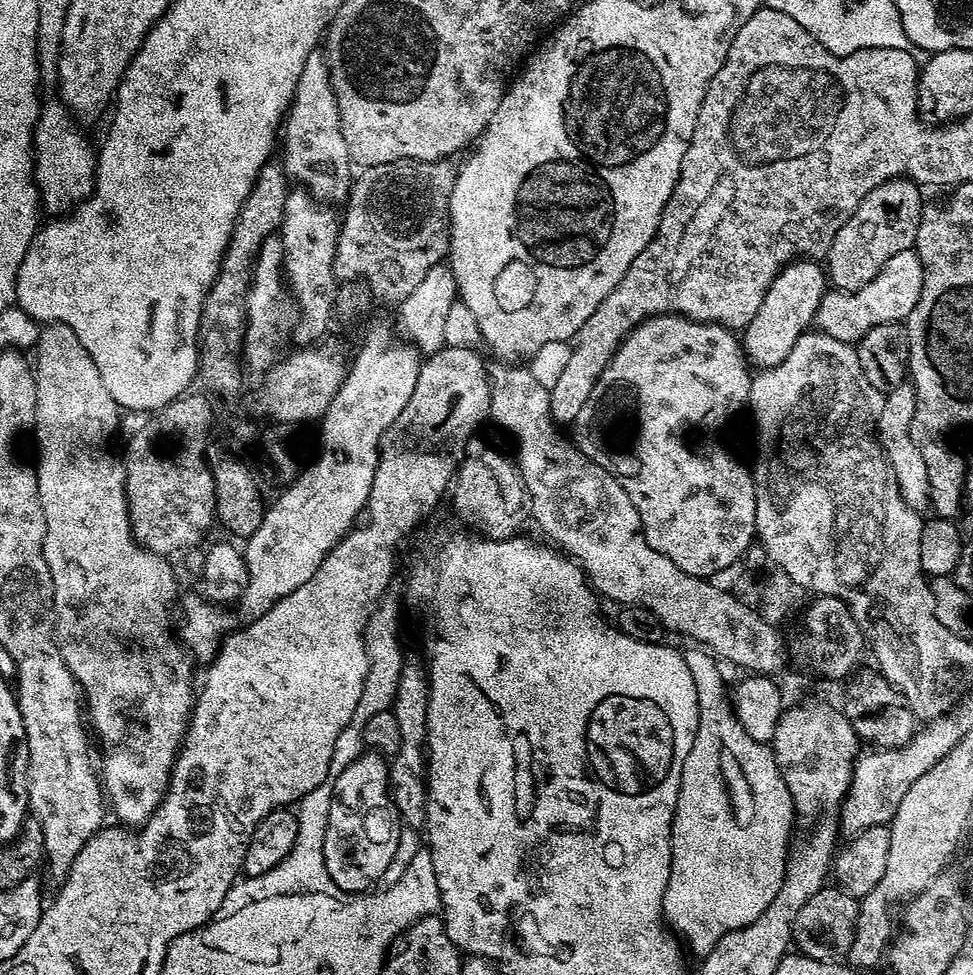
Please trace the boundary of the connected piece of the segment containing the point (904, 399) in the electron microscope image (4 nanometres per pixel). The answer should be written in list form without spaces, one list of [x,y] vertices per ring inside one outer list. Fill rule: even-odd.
[[[902,383],[887,393],[882,414],[876,423],[876,438],[880,441],[880,449],[884,452],[888,465],[892,468],[892,476],[898,484],[898,490],[906,506],[910,506],[915,512],[923,513],[929,507],[930,482],[926,478],[926,462],[922,462],[922,454],[912,431],[915,409],[916,392],[912,389],[911,383]]]

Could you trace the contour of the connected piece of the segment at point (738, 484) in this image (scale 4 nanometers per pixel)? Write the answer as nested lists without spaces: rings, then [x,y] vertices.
[[[652,316],[642,321],[637,328],[632,329],[627,338],[618,345],[616,353],[602,370],[594,388],[590,390],[590,398],[586,398],[582,410],[578,410],[578,418],[570,425],[570,439],[578,451],[606,469],[619,482],[622,490],[630,494],[630,502],[634,510],[638,510],[640,528],[646,534],[646,542],[650,542],[650,546],[654,546],[658,554],[666,554],[666,558],[670,558],[670,562],[674,562],[678,570],[686,570],[686,574],[691,576],[709,578],[716,571],[730,566],[731,563],[743,561],[744,552],[757,539],[756,481],[753,480],[751,471],[745,465],[743,468],[724,449],[724,444],[720,441],[720,431],[739,414],[740,408],[742,412],[747,405],[750,389],[752,389],[750,365],[744,355],[741,341],[733,329],[724,328],[721,324],[703,324],[697,320],[689,320],[686,316]]]

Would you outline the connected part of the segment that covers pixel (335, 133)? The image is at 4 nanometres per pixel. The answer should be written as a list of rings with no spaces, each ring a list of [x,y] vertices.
[[[320,54],[309,56],[304,64],[298,86],[292,95],[292,103],[282,124],[282,163],[284,175],[289,181],[296,183],[297,180],[300,183],[297,185],[306,190],[313,200],[343,205],[352,190],[354,168],[346,150],[346,138],[342,138],[340,111],[325,68],[325,57]]]

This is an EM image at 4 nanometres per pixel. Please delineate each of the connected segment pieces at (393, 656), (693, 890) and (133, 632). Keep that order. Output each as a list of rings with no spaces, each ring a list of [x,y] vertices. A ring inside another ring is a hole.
[[[382,598],[367,619],[366,626],[363,628],[363,652],[367,658],[367,678],[362,686],[362,695],[358,698],[358,705],[354,708],[354,715],[351,722],[343,728],[342,733],[338,734],[334,742],[334,752],[330,758],[329,779],[336,779],[350,764],[357,759],[362,751],[362,730],[363,726],[375,716],[377,712],[391,709],[393,698],[396,695],[398,678],[404,665],[404,658],[397,647],[398,644],[398,618],[400,616],[400,604],[396,600]],[[336,756],[348,756],[344,764],[336,760]]]
[[[692,646],[692,649],[684,652],[684,661],[686,666],[690,666],[690,674],[694,674],[694,686],[698,690],[698,730],[694,734],[694,746],[690,746],[690,754],[686,754],[686,762],[682,766],[678,802],[672,819],[672,861],[670,862],[670,878],[666,882],[664,891],[664,919],[670,925],[673,933],[682,938],[687,947],[688,944],[692,947],[696,958],[702,958],[716,945],[718,938],[739,928],[750,926],[750,922],[754,922],[754,918],[758,918],[758,914],[762,914],[762,910],[766,910],[766,906],[774,902],[778,886],[782,884],[784,868],[788,865],[788,849],[790,837],[793,835],[792,820],[794,821],[797,815],[790,798],[790,790],[786,790],[786,782],[778,770],[771,747],[767,743],[750,738],[750,734],[746,734],[746,730],[740,725],[740,719],[737,718],[732,707],[729,689],[724,689],[724,676],[720,673],[719,666],[721,665],[717,657],[703,647]]]
[[[48,322],[40,328],[40,336],[36,339],[34,345],[34,353],[36,352],[36,360],[34,356],[34,375],[36,378],[36,426],[34,429],[34,444],[36,440],[36,464],[34,463],[34,475],[36,478],[36,489],[38,490],[38,498],[40,499],[40,506],[42,512],[45,514],[45,538],[44,538],[44,553],[46,554],[46,566],[48,567],[48,573],[50,578],[53,580],[53,594],[55,596],[55,609],[52,614],[52,631],[54,633],[55,648],[59,657],[63,660],[65,667],[67,668],[67,675],[75,681],[78,685],[80,692],[82,693],[83,699],[86,701],[86,712],[88,712],[92,718],[92,726],[90,724],[91,731],[96,731],[96,736],[100,739],[100,744],[104,747],[104,757],[98,760],[98,777],[100,781],[100,787],[103,789],[103,795],[106,797],[107,807],[117,816],[119,823],[124,826],[139,826],[144,824],[149,817],[152,816],[156,807],[160,804],[161,800],[164,799],[168,790],[168,780],[172,777],[172,768],[176,765],[176,756],[180,752],[180,745],[184,742],[184,734],[188,730],[188,722],[192,714],[192,705],[194,703],[194,688],[192,692],[192,668],[188,661],[184,660],[186,657],[185,649],[182,647],[181,641],[178,639],[177,633],[174,631],[174,624],[172,628],[172,603],[176,600],[176,576],[172,573],[172,568],[168,565],[169,561],[163,556],[156,555],[155,552],[150,551],[148,548],[141,546],[137,540],[132,536],[132,527],[128,521],[128,502],[127,494],[124,492],[124,466],[119,459],[116,460],[108,452],[103,452],[100,447],[111,438],[116,432],[116,427],[120,424],[120,415],[122,415],[122,409],[120,405],[114,402],[114,398],[110,398],[110,390],[106,390],[106,386],[102,383],[102,378],[98,374],[98,366],[94,366],[94,362],[90,358],[90,354],[86,354],[86,350],[82,346],[82,342],[78,342],[78,334],[74,334],[74,330],[70,330],[65,324],[58,324],[55,322]]]

